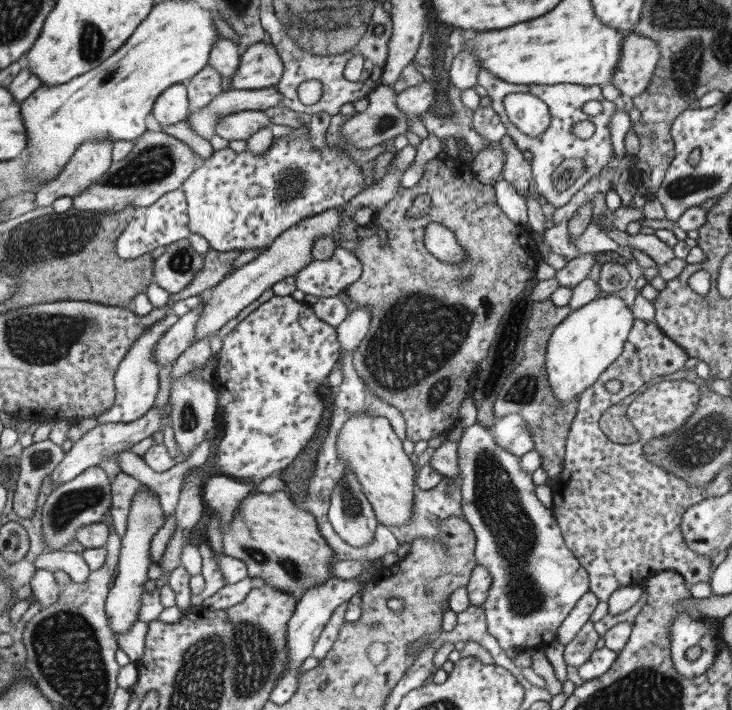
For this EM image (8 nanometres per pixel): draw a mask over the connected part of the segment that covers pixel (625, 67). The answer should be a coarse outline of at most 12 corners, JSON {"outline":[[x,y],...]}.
{"outline":[[622,40],[612,83],[634,98],[646,92],[660,60],[655,40]]}

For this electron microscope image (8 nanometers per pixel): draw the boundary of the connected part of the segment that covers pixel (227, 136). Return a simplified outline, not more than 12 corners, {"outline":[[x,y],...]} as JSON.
{"outline":[[264,110],[224,115],[214,132],[224,140],[248,140],[272,124]]}

